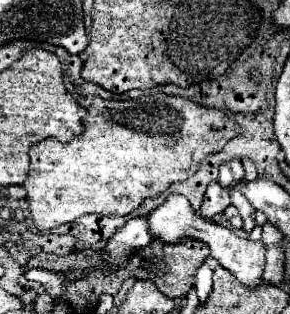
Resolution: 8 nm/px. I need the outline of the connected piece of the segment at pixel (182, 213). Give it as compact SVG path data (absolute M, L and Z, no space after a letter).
M170 194L164 204L160 204L154 212L150 212L148 230L150 230L152 240L158 238L164 244L176 244L184 238L206 242L210 252L212 252L212 258L216 258L220 262L220 266L224 266L228 272L232 272L244 286L254 288L258 284L264 284L264 280L262 280L264 244L262 242L252 242L246 236L236 234L234 230L228 230L224 226L218 226L216 222L200 218L200 214L196 214L196 210L180 194Z

